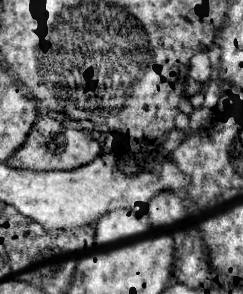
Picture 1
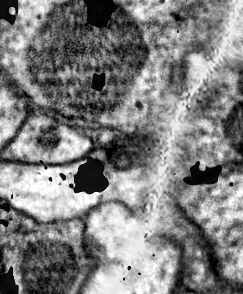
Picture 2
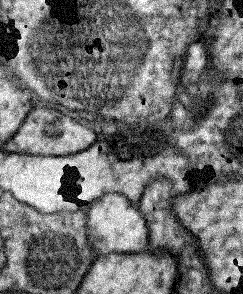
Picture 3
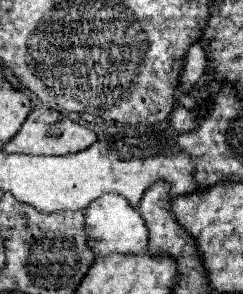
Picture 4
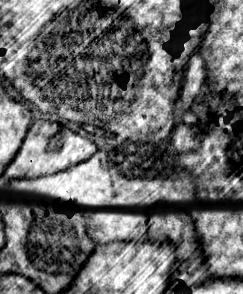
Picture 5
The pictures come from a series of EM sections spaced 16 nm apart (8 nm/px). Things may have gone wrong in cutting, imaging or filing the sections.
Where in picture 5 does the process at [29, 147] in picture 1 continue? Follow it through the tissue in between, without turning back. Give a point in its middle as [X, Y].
[46, 149]

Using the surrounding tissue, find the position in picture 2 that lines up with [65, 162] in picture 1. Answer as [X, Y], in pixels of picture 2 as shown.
[57, 157]

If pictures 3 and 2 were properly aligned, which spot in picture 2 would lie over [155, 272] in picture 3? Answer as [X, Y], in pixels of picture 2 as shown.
[156, 263]

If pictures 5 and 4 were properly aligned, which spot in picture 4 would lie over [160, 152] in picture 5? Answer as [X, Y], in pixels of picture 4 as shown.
[159, 132]

